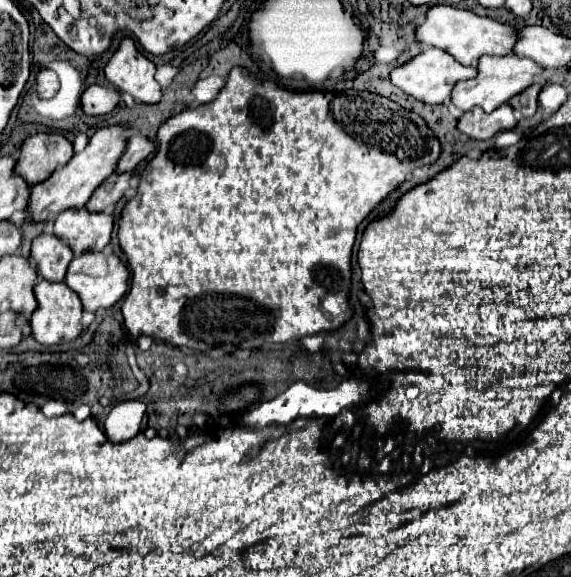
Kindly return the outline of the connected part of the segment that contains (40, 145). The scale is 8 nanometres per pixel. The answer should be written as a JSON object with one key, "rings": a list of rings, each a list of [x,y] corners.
{"rings":[[[38,133],[24,141],[16,173],[30,185],[44,183],[58,167],[64,167],[74,155],[72,143],[60,133]]]}

